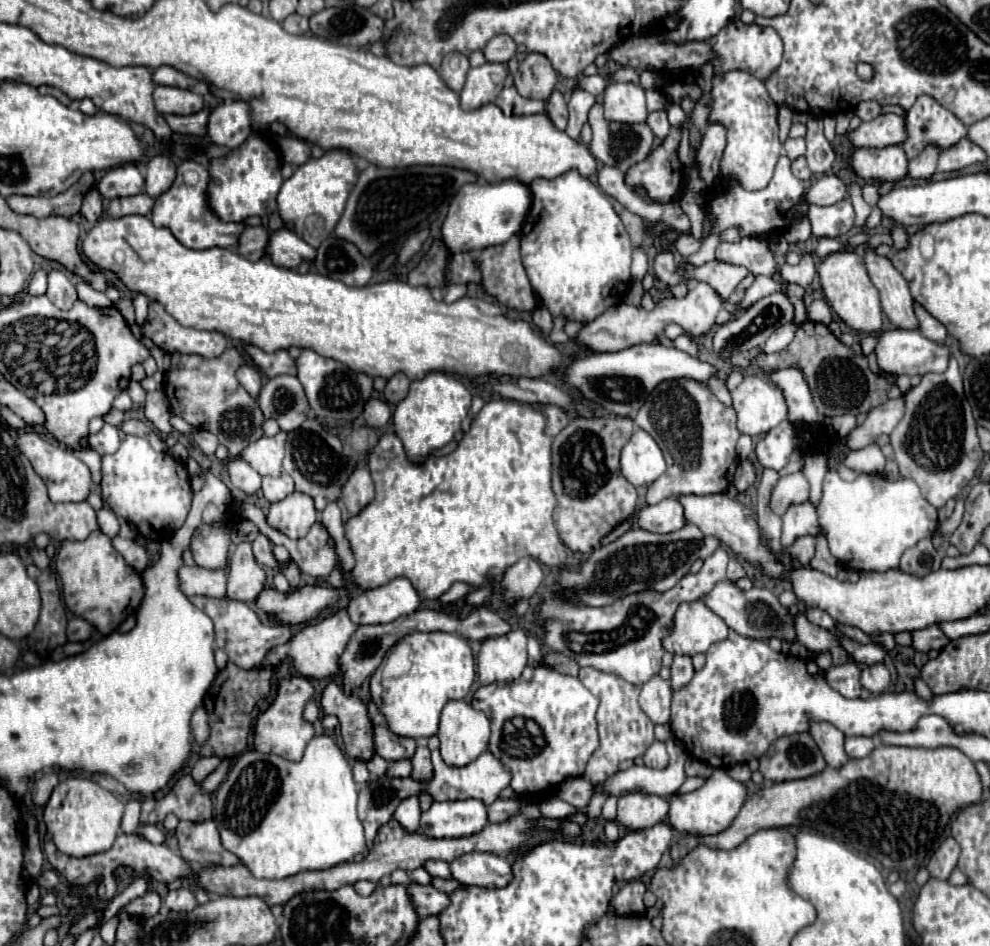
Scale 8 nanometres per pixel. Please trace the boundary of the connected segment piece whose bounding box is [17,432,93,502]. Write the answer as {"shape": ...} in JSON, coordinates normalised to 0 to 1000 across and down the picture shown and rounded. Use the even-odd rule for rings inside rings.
{"shape":[[[21,457],[17,463],[17,474],[23,478],[23,482],[27,482],[33,497],[47,512],[52,531],[86,531],[88,529],[94,514],[92,499],[72,476],[66,476],[62,471],[56,471],[43,465],[37,457]]]}

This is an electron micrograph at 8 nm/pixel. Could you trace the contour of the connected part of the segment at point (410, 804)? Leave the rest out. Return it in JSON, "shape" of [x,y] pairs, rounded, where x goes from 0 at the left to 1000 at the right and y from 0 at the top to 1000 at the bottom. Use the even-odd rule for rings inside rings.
{"shape":[[[413,841],[411,846],[407,846],[407,850],[403,850],[397,865],[403,867],[403,871],[409,877],[421,877],[423,875],[423,863],[425,863],[423,841]]]}

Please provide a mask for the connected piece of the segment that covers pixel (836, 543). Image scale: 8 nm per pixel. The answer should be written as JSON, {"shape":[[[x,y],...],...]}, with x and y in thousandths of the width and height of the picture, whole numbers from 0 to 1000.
{"shape":[[[837,497],[825,545],[839,586],[849,598],[862,603],[896,605],[906,600],[910,586],[928,571],[940,569],[946,558],[946,537],[932,526],[922,507],[896,507],[890,501],[870,501],[866,507],[854,510],[845,497]]]}

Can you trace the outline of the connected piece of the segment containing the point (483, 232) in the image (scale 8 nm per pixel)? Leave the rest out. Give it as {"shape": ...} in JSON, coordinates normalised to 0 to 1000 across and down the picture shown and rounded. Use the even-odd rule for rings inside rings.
{"shape":[[[510,190],[504,195],[490,195],[490,192],[470,195],[454,218],[454,226],[445,241],[447,256],[460,268],[510,258],[516,249],[526,245],[534,218],[536,218],[536,201],[532,195],[526,195],[522,190]]]}

